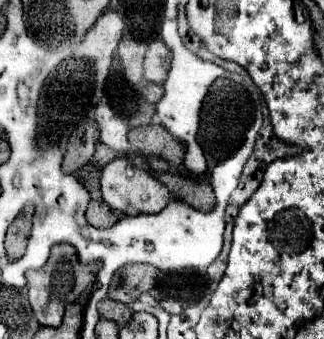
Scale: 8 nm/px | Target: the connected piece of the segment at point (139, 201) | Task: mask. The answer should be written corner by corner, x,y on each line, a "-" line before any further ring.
125,157
113,159
101,175
101,195
103,201
123,215
139,215
139,213
159,213
171,201
171,195
163,183
153,179
147,171
133,167

